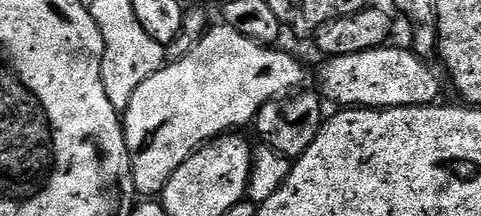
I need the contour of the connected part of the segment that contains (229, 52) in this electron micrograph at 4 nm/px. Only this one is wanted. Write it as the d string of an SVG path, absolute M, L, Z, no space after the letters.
M218 23L218 28L210 27L195 47L183 58L166 63L139 90L135 90L127 110L123 113L125 145L129 151L131 178L142 197L153 198L165 191L167 182L187 158L203 144L218 139L234 130L241 130L244 124L252 125L257 111L268 100L276 100L300 89L305 80L305 68L289 52L276 52L273 46L266 46L239 34L230 24Z

